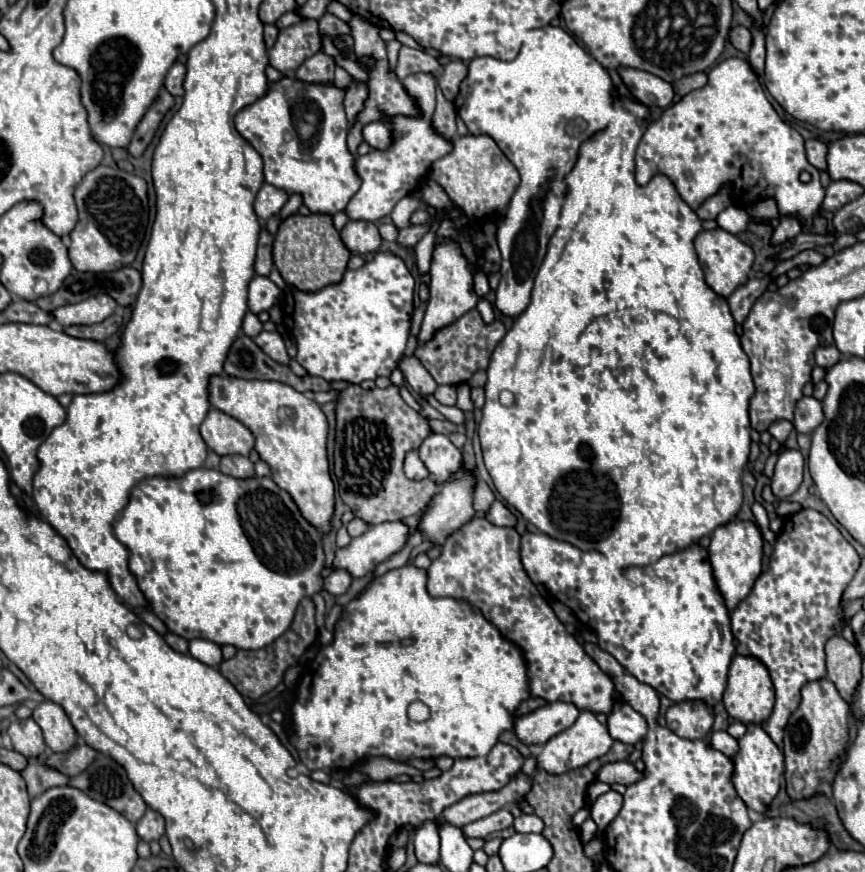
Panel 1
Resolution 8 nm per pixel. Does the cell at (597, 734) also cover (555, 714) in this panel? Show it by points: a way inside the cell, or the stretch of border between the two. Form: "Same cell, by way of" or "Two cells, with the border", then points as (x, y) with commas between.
Two cells, with the border (537, 749), (541, 745), (546, 744), (556, 734), (570, 728), (578, 719), (581, 711)

